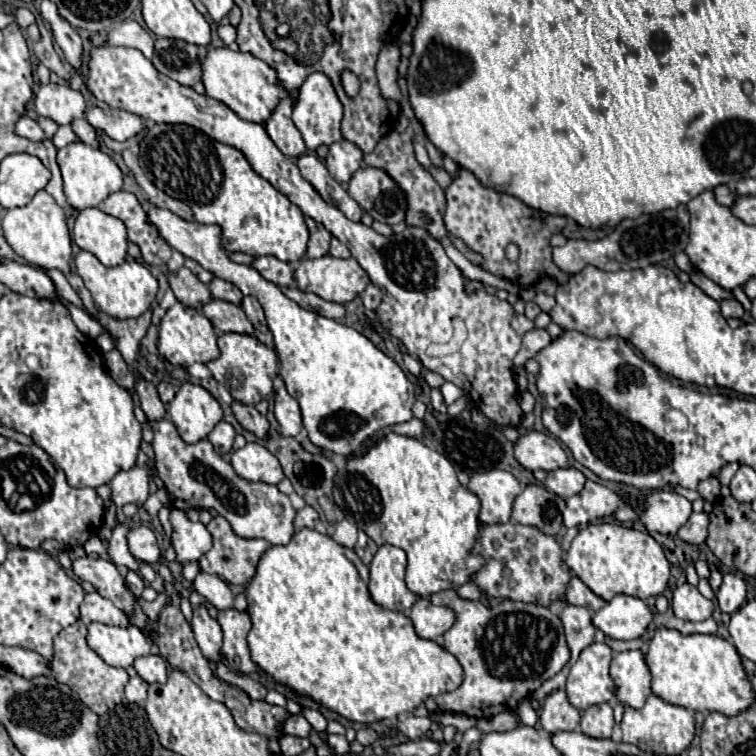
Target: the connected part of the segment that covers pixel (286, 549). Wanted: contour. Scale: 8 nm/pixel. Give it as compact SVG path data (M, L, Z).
M300 529L300 531L294 533L294 537L290 539L288 545L274 545L262 555L262 559L258 563L258 571L256 571L254 579L248 583L248 589L246 589L248 613L252 617L252 629L248 633L248 647L250 647L252 661L266 675L270 675L274 681L294 689L296 693L302 693L302 695L314 699L316 703L320 703L320 705L336 711L338 715L342 715L350 721L356 721L356 723L374 723L374 721L382 721L382 719L394 719L394 717L404 715L404 713L412 713L428 697L440 695L440 693L446 693L446 691L454 691L456 687L460 687L460 683L464 679L464 669L458 663L458 659L450 651L446 651L442 645L438 645L436 641L418 637L412 621L404 613L388 611L386 607L376 605L372 601L368 584L362 581L360 575L358 575L358 569L346 557L344 550L345 547L338 545L330 535L322 535L316 529Z

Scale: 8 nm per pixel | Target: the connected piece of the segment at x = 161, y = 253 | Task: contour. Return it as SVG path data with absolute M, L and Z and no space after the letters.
M116 191L102 203L102 209L124 221L128 229L128 239L140 247L146 263L156 267L166 265L172 249L164 239L160 239L156 227L148 223L148 215L134 193Z

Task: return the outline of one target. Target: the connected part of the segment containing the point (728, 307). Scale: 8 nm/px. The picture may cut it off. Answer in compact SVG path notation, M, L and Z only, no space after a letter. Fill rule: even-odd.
M726 299L719 302L722 315L726 318L738 318L741 319L744 315L744 309L742 305L736 301L736 299Z

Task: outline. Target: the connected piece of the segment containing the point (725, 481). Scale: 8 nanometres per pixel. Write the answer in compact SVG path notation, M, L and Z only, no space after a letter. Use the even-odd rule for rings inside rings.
M729 463L724 466L720 470L720 474L718 475L718 480L720 481L721 485L728 486L732 477L735 475L736 471L739 469L739 463Z

